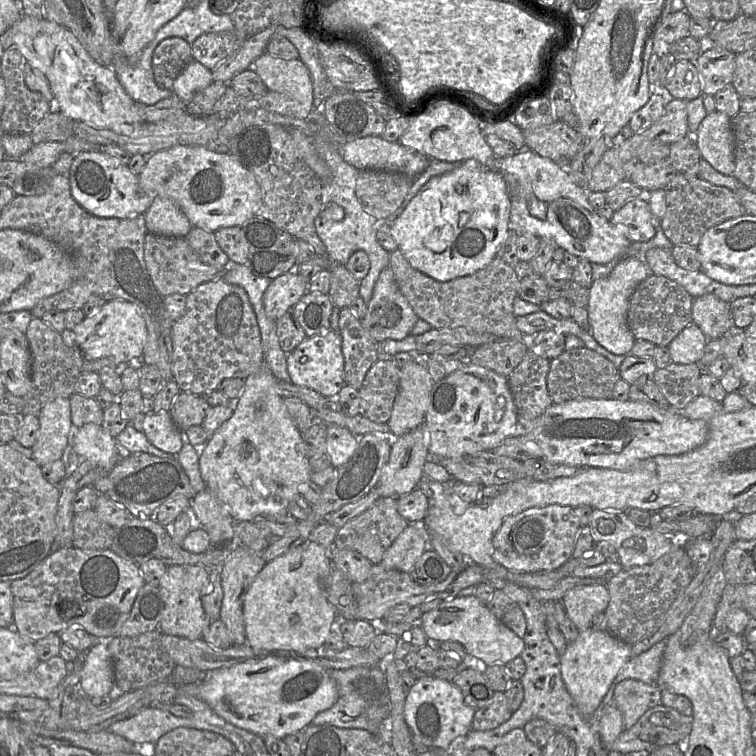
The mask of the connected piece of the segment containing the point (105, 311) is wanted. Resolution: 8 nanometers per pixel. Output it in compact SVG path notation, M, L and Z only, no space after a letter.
M116 299L106 302L95 314L86 316L71 332L68 332L68 335L80 348L85 359L108 358L114 362L141 363L147 341L147 328L135 304Z

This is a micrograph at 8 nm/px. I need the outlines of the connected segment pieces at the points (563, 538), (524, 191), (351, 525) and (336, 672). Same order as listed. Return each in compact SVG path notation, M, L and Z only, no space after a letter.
M550 504L529 508L504 519L492 539L492 558L499 565L512 571L558 570L572 558L581 527L571 506Z
M526 148L512 156L496 157L494 169L503 176L509 188L510 229L518 234L532 234L538 238L552 239L559 248L590 263L608 264L615 258L627 256L631 241L591 206L587 200L586 189L579 187L568 173L567 163L555 162Z
M379 498L369 509L338 529L333 548L357 551L373 565L379 564L385 551L408 525L409 522L397 510L397 498Z
M358 666L348 669L329 669L329 675L338 688L336 702L327 710L319 712L309 725L329 724L339 728L364 729L379 737L379 729L384 719L390 714L389 690L384 673L378 666Z

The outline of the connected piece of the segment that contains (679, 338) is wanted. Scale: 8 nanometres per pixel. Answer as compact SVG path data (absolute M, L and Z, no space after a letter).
M694 323L686 326L667 346L675 364L698 363L708 339Z

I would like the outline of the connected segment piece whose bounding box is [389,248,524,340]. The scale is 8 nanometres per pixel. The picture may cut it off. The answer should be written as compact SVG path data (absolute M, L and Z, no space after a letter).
M398 248L389 254L389 267L393 271L394 279L400 292L406 298L417 317L428 322L432 328L463 327L475 332L493 334L496 339L523 340L524 335L518 329L516 316L513 313L514 299L518 296L519 272L521 270L517 270L500 258L495 257L486 267L471 275L440 282L414 269Z

